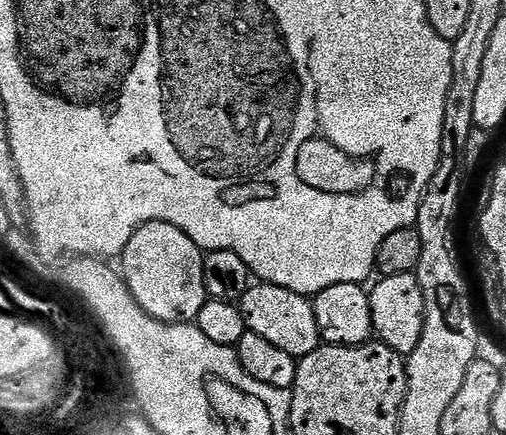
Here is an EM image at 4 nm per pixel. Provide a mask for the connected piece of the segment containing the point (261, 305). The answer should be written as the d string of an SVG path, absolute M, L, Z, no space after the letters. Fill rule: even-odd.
M259 281L244 293L237 306L243 312L247 330L257 333L257 337L265 337L265 341L277 345L277 349L285 349L285 353L295 356L296 360L304 359L321 345L315 308L308 296Z

